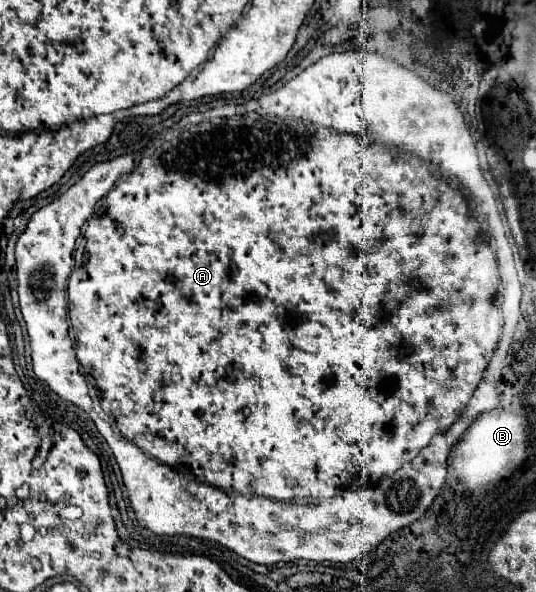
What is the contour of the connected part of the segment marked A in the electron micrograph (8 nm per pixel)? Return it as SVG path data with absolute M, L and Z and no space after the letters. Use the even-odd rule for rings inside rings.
M348 50L348 52L334 52L334 54L330 54L330 56L324 56L324 58L322 58L322 60L318 60L318 62L316 62L316 64L312 64L312 66L310 66L310 68L306 68L306 70L304 70L304 72L302 72L302 74L300 74L300 76L296 76L296 78L292 78L292 80L290 80L290 82L286 82L286 84L284 84L284 86L282 86L282 88L280 88L280 90L276 90L276 92L274 92L274 94L268 94L268 96L262 96L262 98L258 98L258 99L251 99L251 100L249 100L249 101L247 101L247 102L246 102L246 103L244 103L244 104L240 104L240 105L238 105L238 106L232 106L232 105L231 105L231 104L224 104L224 105L222 105L222 106L219 106L219 107L215 107L215 108L212 108L212 109L209 109L209 110L207 110L207 111L205 111L205 112L204 112L204 113L203 113L203 112L193 112L193 113L191 113L191 114L188 114L188 115L186 115L186 116L184 116L184 118L182 118L182 124L180 124L180 122L178 122L178 124L174 124L174 126L172 126L172 128L170 128L170 130L166 130L166 134L164 134L164 138L160 138L160 140L152 140L152 142L150 142L150 144L148 144L148 146L146 146L146 148L144 148L144 152L142 152L142 158L140 158L140 162L138 162L138 164L136 164L136 166L134 166L134 158L132 158L132 154L124 154L124 156L118 156L118 158L114 158L114 160L108 160L108 162L98 162L98 164L94 164L94 166L92 166L92 168L90 168L90 170L88 170L88 172L86 172L86 174L84 174L84 176L82 176L82 178L80 178L80 180L78 180L78 182L76 182L76 184L74 184L74 186L72 186L72 188L68 188L68 190L66 190L66 192L64 192L64 194L62 194L62 196L60 196L60 198L58 198L58 200L54 200L54 202L52 202L52 204L46 204L46 206L44 206L44 208L40 208L40 210L38 210L38 212L34 212L34 216L32 216L32 218L30 218L30 222L28 222L28 226L26 226L26 230L24 230L24 232L22 232L22 234L20 234L20 238L18 238L18 242L16 242L16 272L18 272L18 284L20 284L20 286L18 286L18 296L20 296L20 310L22 310L22 316L24 316L24 322L26 322L26 330L28 330L28 336L30 336L30 346L32 346L32 362L34 362L34 374L36 374L36 376L38 376L38 380L42 380L42 382L44 382L44 384L46 384L46 386L48 386L48 388L50 388L50 390L54 390L54 392L56 392L56 394L58 394L58 396L60 396L60 398L64 398L64 400L66 400L66 402L72 402L72 404L76 404L76 406L78 406L78 408L82 408L82 410L84 410L84 412L86 412L86 414L88 414L88 416L90 416L90 418L92 418L92 420L94 420L94 424L96 424L96 428L98 428L98 432L100 432L100 434L102 434L102 436L104 436L104 440L106 440L106 442L108 442L108 444L110 444L110 448L112 448L112 452L114 452L114 458L116 458L116 460L118 460L118 466L120 466L120 470L122 470L122 478L124 478L124 484L126 484L126 490L128 490L128 498L130 498L130 504L132 504L132 510L134 510L134 514L136 514L136 520L138 520L138 524L140 524L140 526L142 526L142 528L144 528L144 530L150 530L150 532L154 532L154 534L158 534L158 536L192 536L192 538L202 538L202 540L210 540L210 542L218 542L218 544L222 544L222 546L224 546L224 548L230 548L230 550L232 550L232 552L236 552L236 554L240 554L240 556L242 556L242 558L246 558L246 560L250 560L250 562L254 562L254 564L266 564L266 566L270 566L270 564L276 564L276 562L292 562L292 560L298 560L298 558L304 558L304 560L316 560L316 562L324 562L324 560L328 560L328 562L341 562L341 563L344 563L344 564L345 564L345 563L347 563L347 562L351 562L351 561L353 561L353 560L354 560L354 559L356 559L356 558L360 558L360 557L362 557L362 556L363 556L363 555L364 555L364 554L366 554L366 552L370 552L370 550L372 550L372 548L374 548L374 546L378 546L378 544L380 544L380 542L382 542L382 540L384 540L384 538L388 538L388 536L390 536L390 534L392 534L392 532L398 532L398 530L402 530L402 528L406 528L406 526L410 526L410 524L412 524L412 522L416 522L416 520L418 520L418 518L420 518L420 516L422 516L422 514L424 514L424 512L426 512L426 510L428 510L428 508L430 508L430 504L432 504L432 500L434 500L434 498L436 498L436 496L438 496L438 492L440 492L440 488L442 488L442 486L444 486L444 478L446 478L446 466L448 466L448 462L446 462L446 460L448 460L448 450L450 450L450 446L452 446L452 444L454 444L454 442L458 442L458 440L460 440L460 436L462 436L462 434L464 434L464 432L466 432L466 430L468 430L468 426L470 426L470 424L472 424L472 420L476 420L476 418L478 418L478 416L480 416L480 414L482 414L482 412L486 412L486 410L492 410L492 408L496 408L496 406L498 406L498 394L496 394L496 386L494 386L494 380L482 380L482 376L484 376L484 370L486 370L486 366L488 366L488 362L490 362L490 358L492 358L492 354L494 354L494 350L496 350L496 344L498 344L498 340L500 340L500 328L498 328L498 324L494 324L494 322L488 322L488 312L490 312L490 308L492 308L492 304L494 304L494 298L496 298L496 292L498 292L498 284L500 284L500 274L498 274L498 264L500 264L500 272L502 272L502 284L504 284L504 304L502 304L502 310L504 310L504 316L520 316L520 312L518 312L518 304L520 304L520 284L518 284L518 280L516 280L516 272L514 272L514 260L512 260L512 252L498 252L498 262L496 262L496 250L494 250L494 246L492 246L492 244L490 244L490 240L488 240L488 238L484 238L484 236L482 236L482 232L480 232L480 224L478 224L478 220L476 220L476 218L474 218L474 216L472 216L472 210L470 210L470 206L468 206L468 202L466 202L466 198L464 198L464 194L462 194L462 190L460 190L460 184L458 184L458 180L450 180L450 178L444 178L444 176L442 176L442 174L440 174L440 170L438 170L438 168L436 168L436 166L432 166L432 164L430 164L430 162L432 162L432 164L438 164L438 166L440 166L440 170L442 170L442 172L444 172L444 174L452 174L452 176L456 176L456 178L458 178L458 180L460 180L460 184L464 184L464 186L468 186L468 188L470 188L470 190L472 190L472 194L476 194L476 196L478 196L478 198L480 198L480 196L492 196L492 194L490 194L490 188L488 188L488 184L486 184L486 182L484 182L484 178L482 178L482 172L480 172L480 166L478 166L478 152L476 152L476 146L474 146L474 140L472 140L472 134L470 134L470 130L468 130L468 126L466 126L466 122L464 122L464 116L462 116L462 112L460 112L460 110L458 110L458 106L456 106L456 104L454 104L454 100L452 100L452 96L450 96L450 94L446 94L446 92L440 92L440 90L436 90L436 88L432 88L432 86L430 86L430 84L428 84L428 82L424 82L424 80L422 80L422 78L420 78L420 76L418 76L418 74L416 74L416 72L412 72L412 70L408 70L408 68L404 68L404 66L400 66L400 64L396 64L396 62L394 62L394 60L388 60L388 58L384 58L384 56L380 56L380 54L370 54L370 52L356 52L356 50ZM124 174L128 174L128 178L124 178L124 180L122 180L122 182L118 182L118 184L116 184L116 180L118 180L118 178L120 178L120 176L124 176ZM80 232L82 232L82 238L80 238L80 246L78 246L78 258L80 258L80 260L78 260L78 264L76 264L76 268L74 268L74 270L72 270L72 266L73 266L73 263L74 263L74 261L73 261L73 256L72 256L72 254L73 254L73 252L74 252L74 244L76 244L76 238L78 238L78 236L80 236ZM68 274L70 274L70 282L68 282L68 300L70 300L70 322L72 322L72 340L74 340L74 344L76 344L76 356L78 356L78 358L76 358L76 356L74 356L74 344L72 344L72 340L70 340L70 336L68 336L68 304L66 304L66 280L68 280ZM88 388L89 388L89 392L90 392L90 393L94 393L94 394L95 394L95 393L96 393L96 394L97 394L97 396L93 396L93 398L97 398L97 399L93 399L93 403L94 403L94 406L95 406L95 407L96 407L96 409L95 409L95 410L96 410L96 411L97 411L97 413L98 413L98 414L99 414L99 416L98 416L98 414L96 414L96 412L94 412L94 408L92 408L92 398L90 398L90 396L88 396ZM438 432L444 432L444 434L440 434L440 440L442 440L442 442L438 442L438 444L434 444L434 446L430 446L430 448L426 448L426 446L428 446L428 444L430 444L430 440L432 440L432 436L434 436L434 434L438 434ZM218 488L222 488L222 490L226 490L226 492L234 492L234 494L256 494L256 496L250 496L250 498L248 498L248 496L230 496L230 494L226 494L226 492L222 492L222 490L218 490Z

